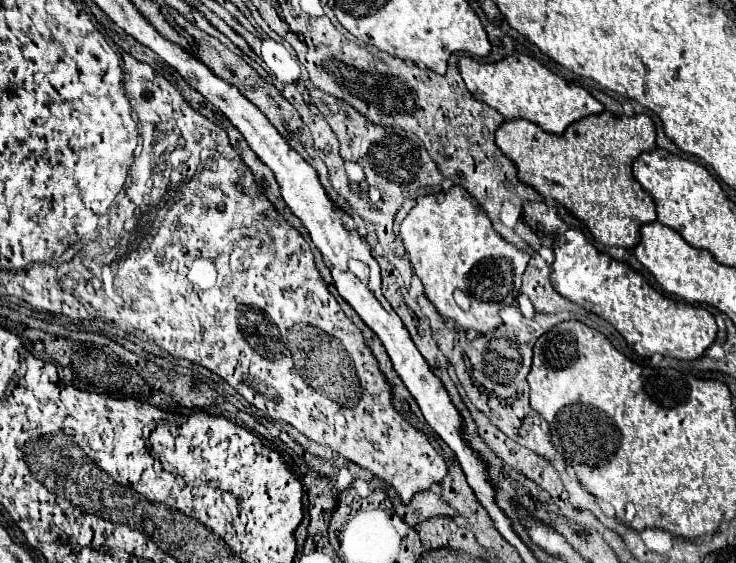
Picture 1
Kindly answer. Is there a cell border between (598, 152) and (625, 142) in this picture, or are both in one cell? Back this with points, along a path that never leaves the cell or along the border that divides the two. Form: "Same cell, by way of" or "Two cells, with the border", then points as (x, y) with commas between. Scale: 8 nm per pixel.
Same cell, by way of (609, 143)

